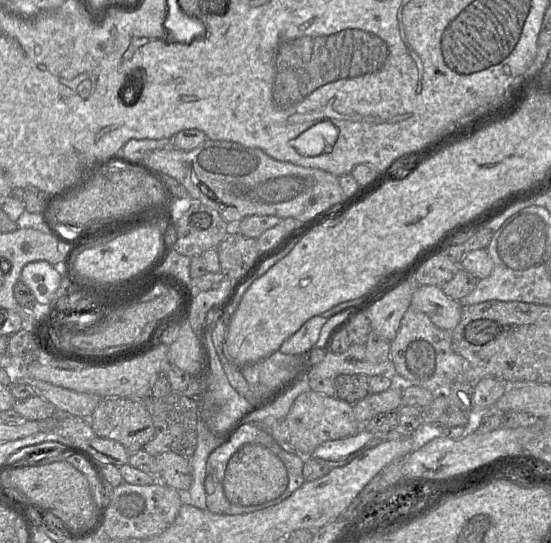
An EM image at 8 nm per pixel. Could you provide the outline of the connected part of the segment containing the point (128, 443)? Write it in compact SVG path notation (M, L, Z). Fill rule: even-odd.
M105 398L88 420L96 436L119 442L130 454L143 449L155 435L152 418L141 400Z

